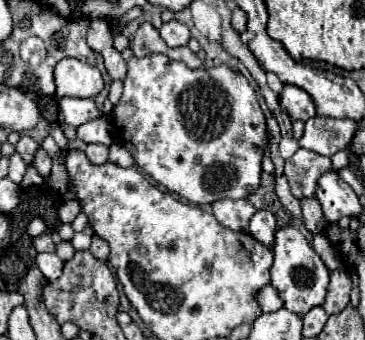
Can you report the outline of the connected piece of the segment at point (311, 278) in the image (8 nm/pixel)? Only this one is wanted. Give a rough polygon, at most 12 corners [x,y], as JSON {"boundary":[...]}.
{"boundary":[[296,227],[274,235],[272,287],[306,315],[322,305],[328,269]]}

